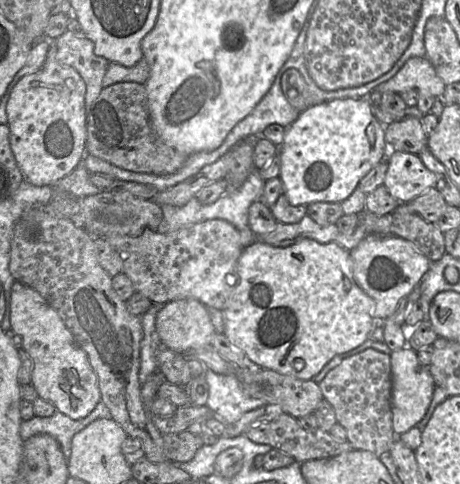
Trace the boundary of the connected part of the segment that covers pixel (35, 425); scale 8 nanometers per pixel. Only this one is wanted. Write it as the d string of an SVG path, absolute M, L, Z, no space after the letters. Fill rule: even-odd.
M100 400L94 410L83 419L73 420L56 410L50 417L34 416L28 421L22 421L20 425L20 436L23 442L37 434L48 434L54 437L68 461L71 455L74 435L93 421L103 418L109 419L112 418L112 415L109 408Z

